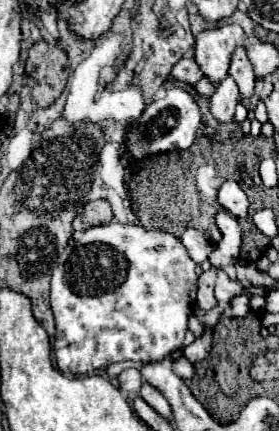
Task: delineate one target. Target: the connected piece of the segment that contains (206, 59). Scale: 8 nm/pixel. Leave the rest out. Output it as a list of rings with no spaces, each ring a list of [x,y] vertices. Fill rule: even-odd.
[[[227,23],[217,29],[209,29],[195,39],[195,61],[203,75],[217,87],[229,71],[231,55],[237,47],[247,45],[247,35],[239,25]]]

